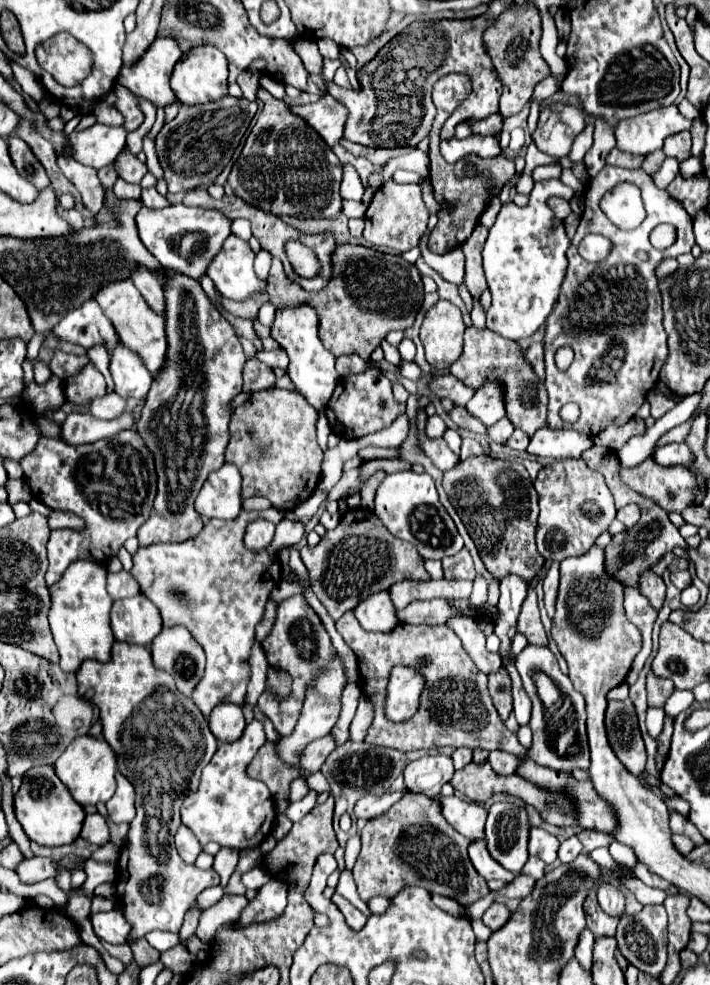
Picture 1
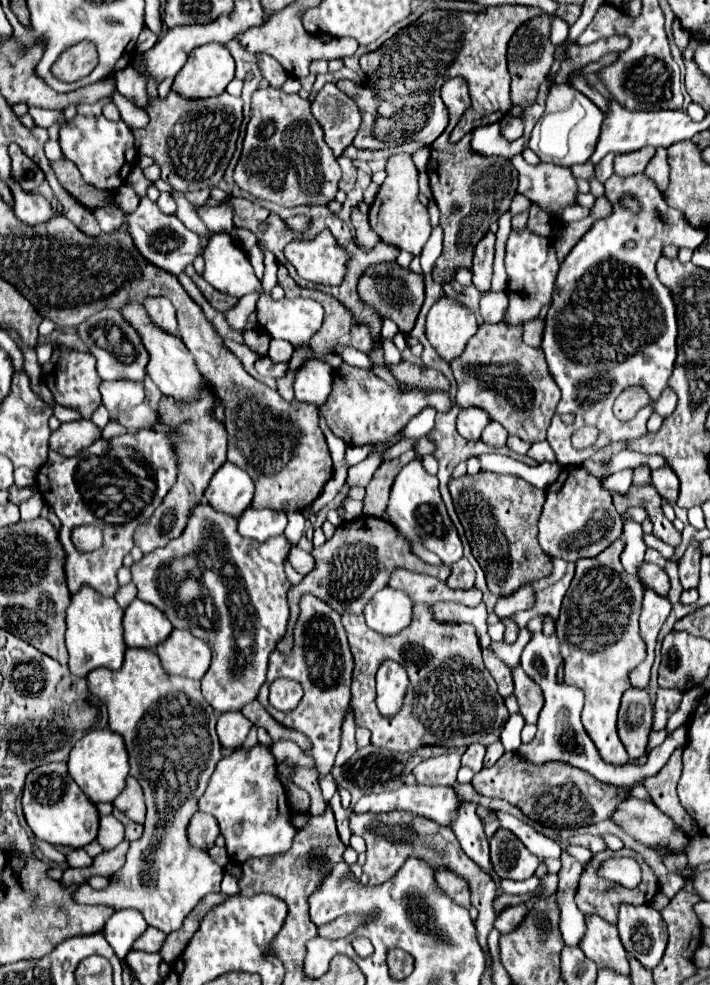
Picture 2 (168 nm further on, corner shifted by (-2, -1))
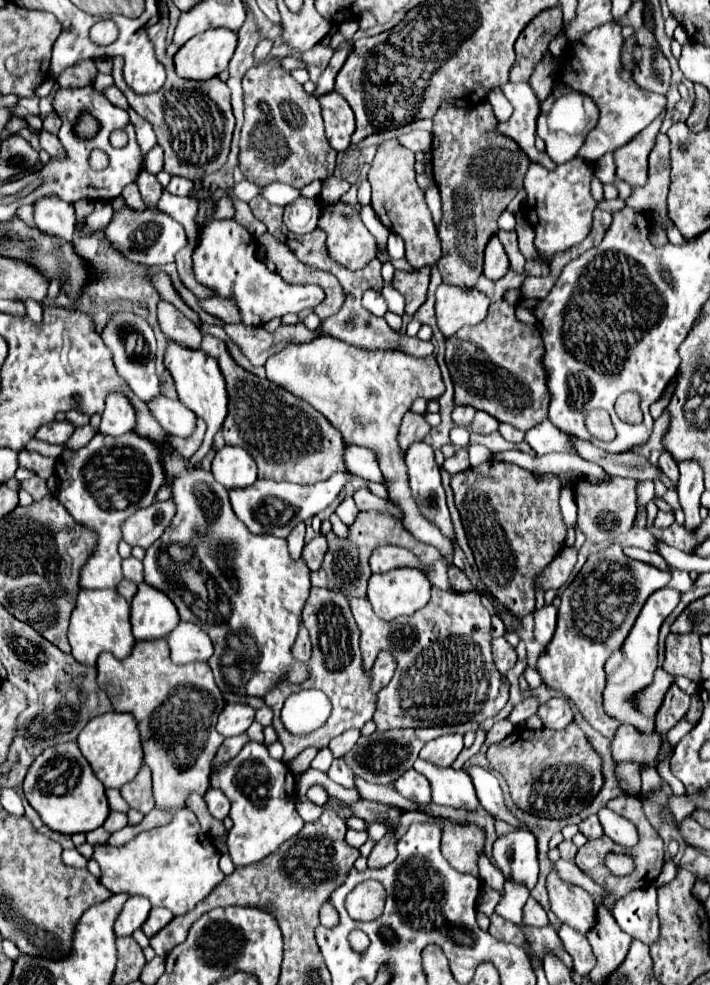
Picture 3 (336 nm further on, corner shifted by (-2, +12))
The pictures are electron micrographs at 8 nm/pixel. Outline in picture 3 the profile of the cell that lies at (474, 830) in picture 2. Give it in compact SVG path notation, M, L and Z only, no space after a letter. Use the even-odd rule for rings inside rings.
M417 759L413 769L429 779L433 803L459 807L459 809L477 807L479 801L475 795L475 787L465 771L455 771L451 767L437 767L423 759Z

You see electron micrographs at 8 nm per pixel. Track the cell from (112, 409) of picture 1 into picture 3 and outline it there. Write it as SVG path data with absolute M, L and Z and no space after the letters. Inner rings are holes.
M157 397L151 403L147 403L155 419L161 423L163 429L167 429L171 435L177 437L189 437L195 431L197 415L189 411L181 401L173 401L167 397Z

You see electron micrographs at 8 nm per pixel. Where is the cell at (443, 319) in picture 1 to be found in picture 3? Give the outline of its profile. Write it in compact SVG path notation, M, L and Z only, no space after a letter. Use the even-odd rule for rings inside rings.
M441 283L437 287L437 325L445 337L453 337L461 327L477 325L485 319L489 297L477 289L463 289Z

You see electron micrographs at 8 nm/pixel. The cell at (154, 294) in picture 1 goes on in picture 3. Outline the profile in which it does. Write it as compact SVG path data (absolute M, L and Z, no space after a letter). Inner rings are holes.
M161 301L159 303L159 309L157 309L157 315L159 315L159 327L161 331L175 343L181 343L183 347L189 347L189 349L199 349L201 347L201 331L197 329L197 325L187 319L181 311L177 311L173 307L173 303L167 303L167 301Z

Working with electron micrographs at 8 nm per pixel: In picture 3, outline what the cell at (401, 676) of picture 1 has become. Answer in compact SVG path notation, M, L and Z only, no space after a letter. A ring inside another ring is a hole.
M313 587L311 595L305 603L305 609L303 609L303 625L309 629L311 643L313 643L313 655L309 659L311 679L305 681L303 685L289 685L287 681L283 681L279 687L275 687L273 691L269 691L265 695L265 703L273 709L273 727L279 735L279 741L285 747L285 755L283 755L285 763L295 759L307 747L317 747L317 749L327 747L333 737L341 735L347 729L361 729L373 717L375 695L391 681L391 677L395 673L395 665L397 665L393 655L389 655L387 651L381 651L371 667L371 673L369 675L365 673L361 651L359 651L361 631L353 619L349 599L337 591ZM301 689L321 689L329 695L329 699L333 703L333 715L329 717L329 721L319 731L313 731L311 735L305 735L305 737L297 737L297 735L291 735L289 731L285 731L285 727L279 719L285 699L291 693L297 693Z

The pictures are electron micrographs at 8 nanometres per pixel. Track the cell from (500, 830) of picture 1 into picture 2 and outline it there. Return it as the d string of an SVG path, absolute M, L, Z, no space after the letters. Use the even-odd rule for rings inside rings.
M499 828L491 842L491 864L499 878L509 880L527 880L535 874L539 866L539 858L533 856L513 832L505 832Z

